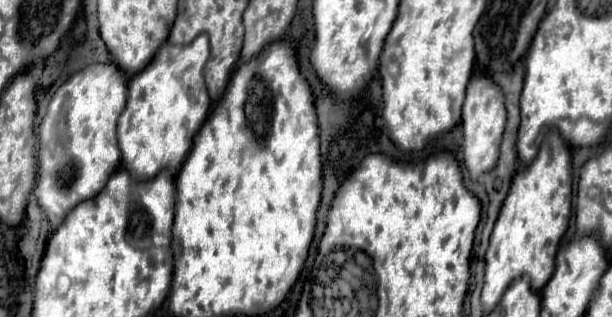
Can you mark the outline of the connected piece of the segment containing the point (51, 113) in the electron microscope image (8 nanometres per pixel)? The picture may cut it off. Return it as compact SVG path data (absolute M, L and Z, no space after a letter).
M93 63L77 71L53 95L47 115L39 125L39 181L35 189L35 197L53 229L57 229L65 215L81 201L99 195L109 177L119 167L121 151L117 149L117 119L125 109L125 99L127 79L121 77L121 69L117 69L113 63Z

